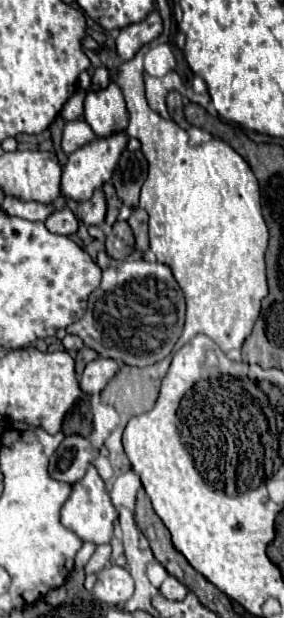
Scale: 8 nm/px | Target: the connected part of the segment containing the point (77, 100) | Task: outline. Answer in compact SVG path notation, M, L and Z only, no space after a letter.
M79 89L65 105L63 105L63 111L61 111L61 117L65 121L73 121L77 117L83 115L83 101L85 101L85 91Z

